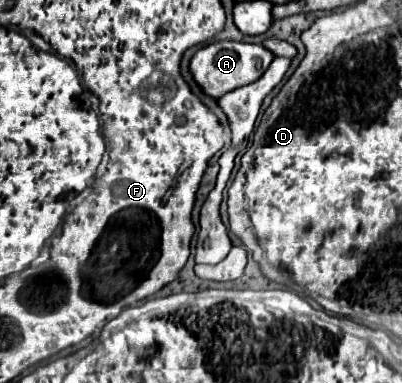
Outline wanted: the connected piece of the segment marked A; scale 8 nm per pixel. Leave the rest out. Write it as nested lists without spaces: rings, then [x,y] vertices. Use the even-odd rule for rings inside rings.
[[[213,42],[203,46],[201,50],[195,52],[195,56],[191,58],[191,72],[195,82],[203,88],[205,94],[213,96],[213,98],[221,98],[223,94],[243,86],[243,84],[251,84],[257,78],[263,76],[263,72],[269,68],[269,64],[273,62],[273,52],[269,52],[267,48],[263,48],[261,44],[247,44],[247,42]]]

